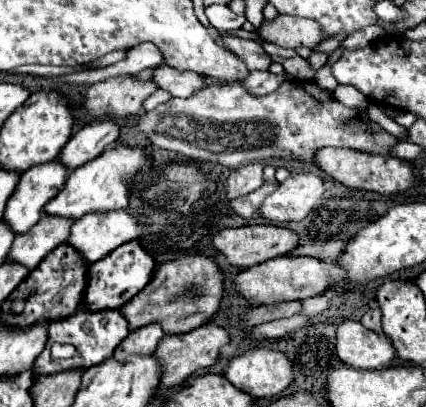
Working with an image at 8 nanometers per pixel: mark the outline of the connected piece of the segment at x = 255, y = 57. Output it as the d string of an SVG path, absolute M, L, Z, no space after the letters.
M222 37L224 41L224 47L228 51L232 51L240 61L246 63L246 67L250 71L254 69L260 69L260 71L268 71L272 59L264 53L262 45L256 43L256 41L250 41L250 39L240 39L240 37Z

